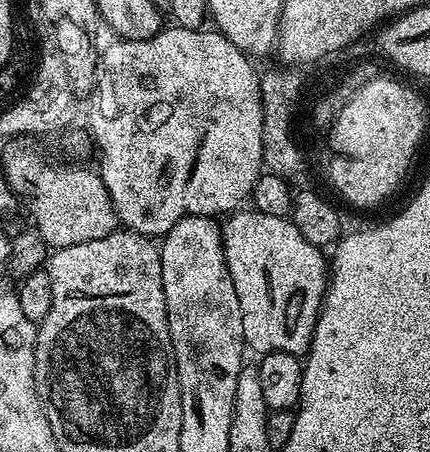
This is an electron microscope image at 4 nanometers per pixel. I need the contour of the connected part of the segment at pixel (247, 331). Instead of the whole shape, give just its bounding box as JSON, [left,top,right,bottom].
[222,211,330,355]

